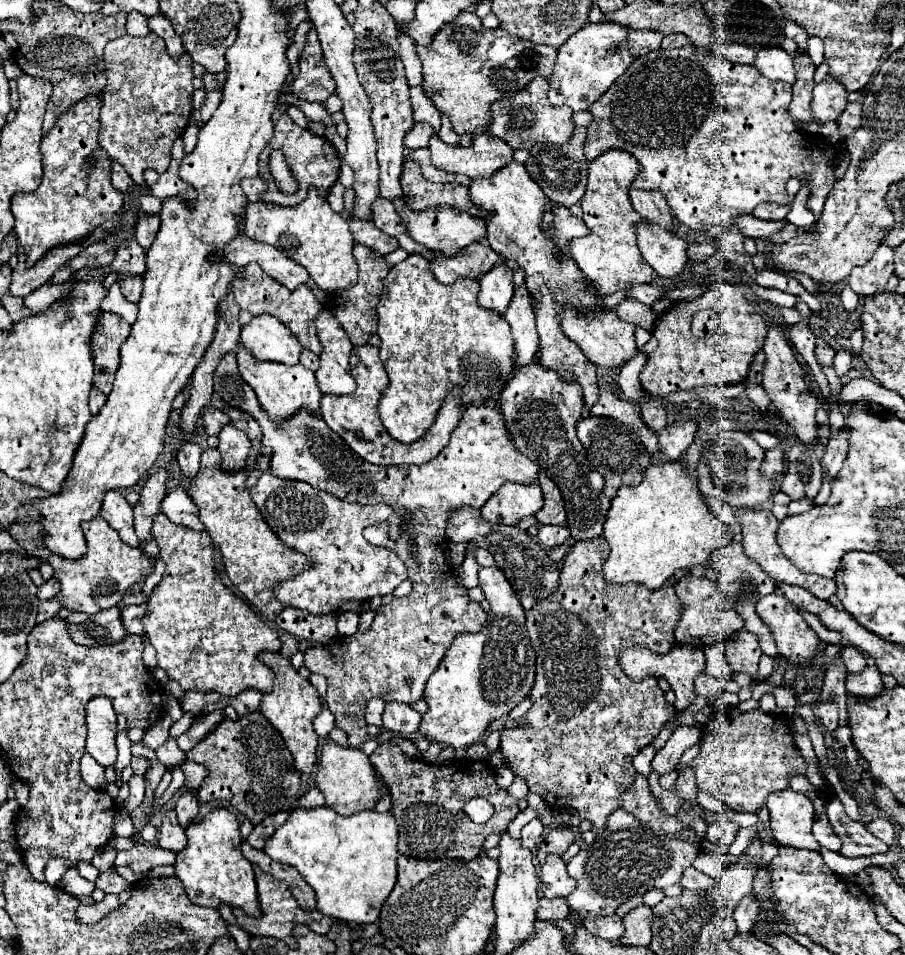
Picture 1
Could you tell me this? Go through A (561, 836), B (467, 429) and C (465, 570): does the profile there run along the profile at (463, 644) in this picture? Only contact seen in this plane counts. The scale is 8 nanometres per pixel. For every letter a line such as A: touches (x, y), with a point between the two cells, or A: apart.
A: apart
B: touches (447, 649)
C: touches (478, 576)

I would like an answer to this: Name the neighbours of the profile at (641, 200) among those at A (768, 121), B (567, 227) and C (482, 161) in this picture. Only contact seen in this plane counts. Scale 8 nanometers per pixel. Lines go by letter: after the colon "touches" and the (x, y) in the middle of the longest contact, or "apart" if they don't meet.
A: touches (663, 197)
B: apart
C: apart

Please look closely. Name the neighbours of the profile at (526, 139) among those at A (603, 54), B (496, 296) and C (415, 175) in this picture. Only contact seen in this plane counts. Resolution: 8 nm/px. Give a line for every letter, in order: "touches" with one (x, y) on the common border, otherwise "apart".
A: touches (551, 102)
B: apart
C: apart

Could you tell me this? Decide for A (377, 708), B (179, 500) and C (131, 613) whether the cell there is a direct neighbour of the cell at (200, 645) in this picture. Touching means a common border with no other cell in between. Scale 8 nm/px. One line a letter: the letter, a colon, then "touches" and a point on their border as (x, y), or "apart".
A: apart
B: touches (181, 525)
C: touches (142, 620)

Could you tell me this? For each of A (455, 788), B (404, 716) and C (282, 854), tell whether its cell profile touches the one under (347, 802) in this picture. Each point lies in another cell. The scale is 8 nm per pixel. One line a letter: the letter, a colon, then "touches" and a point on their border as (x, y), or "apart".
A: touches (376, 771)
B: apart
C: touches (349, 814)

